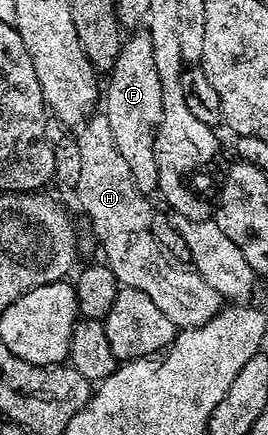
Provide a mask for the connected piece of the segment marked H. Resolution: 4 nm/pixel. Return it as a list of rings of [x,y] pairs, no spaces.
[[[103,113],[93,114],[79,124],[76,132],[76,151],[80,154],[80,168],[76,171],[76,199],[81,209],[92,218],[92,227],[104,250],[103,262],[114,273],[121,287],[133,287],[146,293],[146,297],[150,297],[150,301],[154,301],[154,305],[158,305],[158,309],[162,309],[162,313],[174,321],[176,328],[200,327],[210,321],[222,310],[222,296],[195,269],[188,269],[184,279],[180,279],[179,273],[168,264],[169,256],[156,240],[154,219],[148,216],[149,196],[134,185],[126,161],[122,161],[122,153],[118,153],[118,145],[114,145],[114,133],[110,133],[108,116]]]

